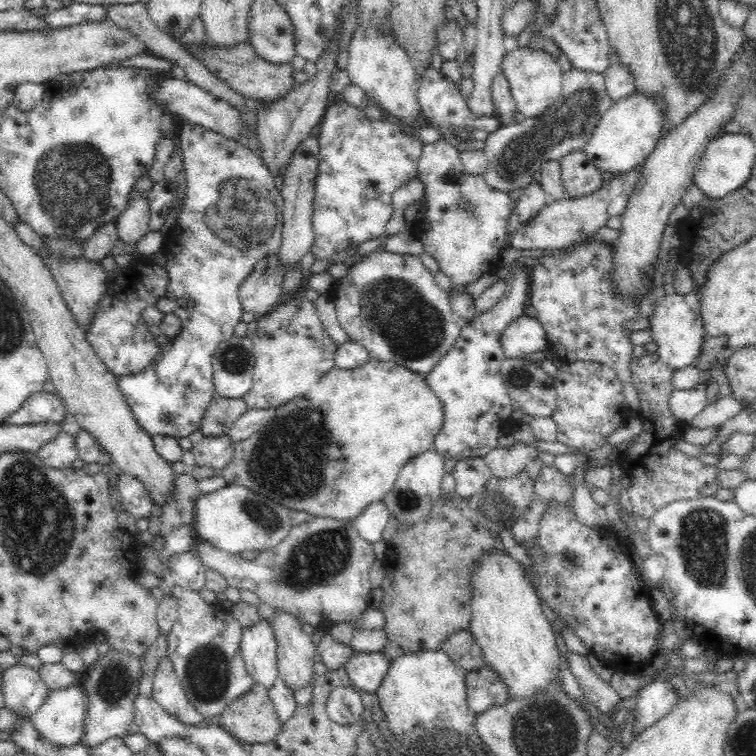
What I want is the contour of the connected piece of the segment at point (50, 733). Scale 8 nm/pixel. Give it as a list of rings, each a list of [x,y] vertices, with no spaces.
[[[72,684],[68,688],[49,690],[48,696],[40,708],[29,719],[37,733],[48,742],[56,746],[74,746],[80,743],[84,736],[87,700],[80,684]]]

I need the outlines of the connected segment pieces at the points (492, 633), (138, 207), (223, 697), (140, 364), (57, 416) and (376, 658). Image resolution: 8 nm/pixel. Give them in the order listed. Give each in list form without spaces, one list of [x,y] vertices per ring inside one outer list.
[[[490,549],[477,558],[477,564],[471,580],[471,621],[468,628],[482,647],[484,664],[492,667],[504,679],[509,697],[532,697],[552,683],[562,684],[558,677],[560,655],[552,626],[543,615],[536,590],[528,581],[520,562],[512,559],[504,549]]]
[[[145,193],[141,196],[131,196],[124,212],[115,220],[117,235],[124,244],[136,244],[149,227],[150,209]]]
[[[175,585],[171,594],[176,597],[179,617],[167,634],[166,656],[172,661],[188,700],[207,722],[217,720],[226,706],[255,683],[245,669],[241,653],[242,625],[230,609],[221,603],[206,603],[197,591]]]
[[[138,258],[126,266],[118,266],[115,271],[108,272],[107,290],[100,300],[97,312],[93,314],[89,330],[85,332],[88,343],[92,345],[95,354],[116,378],[144,372],[152,362],[156,362],[160,350],[155,342],[155,336],[147,331],[147,325],[142,321],[142,310],[154,305],[154,300],[126,300],[127,294],[138,294],[142,290],[150,292],[152,298],[162,298],[168,292],[168,275],[163,266],[154,266],[145,258]]]
[[[42,390],[31,394],[26,402],[20,406],[20,410],[13,412],[4,421],[6,424],[17,426],[50,422],[62,427],[67,411],[62,397],[57,392],[52,393]]]
[[[355,652],[343,667],[351,686],[374,694],[389,669],[390,660],[382,652]]]

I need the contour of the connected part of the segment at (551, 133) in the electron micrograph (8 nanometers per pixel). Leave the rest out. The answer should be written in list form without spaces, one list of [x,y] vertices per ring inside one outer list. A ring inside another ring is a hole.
[[[571,67],[563,72],[562,93],[542,114],[534,118],[526,118],[522,122],[512,122],[512,124],[498,127],[494,132],[488,134],[483,148],[487,156],[487,169],[482,176],[488,186],[504,192],[517,190],[533,179],[534,172],[538,172],[544,161],[560,160],[560,157],[571,153],[573,150],[583,150],[588,137],[598,124],[602,114],[612,106],[612,99],[608,97],[603,74]]]

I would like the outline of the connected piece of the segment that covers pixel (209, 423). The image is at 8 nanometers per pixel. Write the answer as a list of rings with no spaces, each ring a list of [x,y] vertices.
[[[215,393],[202,418],[201,432],[204,437],[227,435],[236,419],[246,411],[243,398],[228,398]]]

